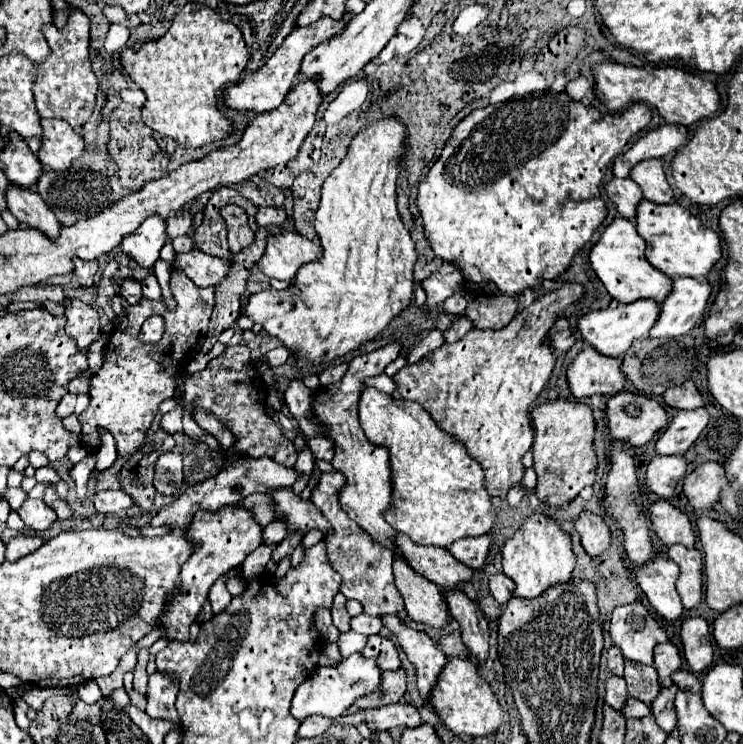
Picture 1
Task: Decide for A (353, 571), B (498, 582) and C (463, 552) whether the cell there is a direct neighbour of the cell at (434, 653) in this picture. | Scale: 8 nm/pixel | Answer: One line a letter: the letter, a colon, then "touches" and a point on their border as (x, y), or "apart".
A: touches (388, 615)
B: apart
C: apart

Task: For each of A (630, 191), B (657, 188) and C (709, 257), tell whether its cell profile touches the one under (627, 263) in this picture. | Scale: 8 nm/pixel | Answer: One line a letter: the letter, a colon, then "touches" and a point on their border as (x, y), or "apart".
A: touches (625, 218)
B: apart
C: touches (645, 255)

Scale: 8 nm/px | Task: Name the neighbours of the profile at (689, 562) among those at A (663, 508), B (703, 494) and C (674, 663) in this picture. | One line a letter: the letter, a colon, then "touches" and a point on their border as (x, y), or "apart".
A: touches (680, 544)
B: apart
C: apart

